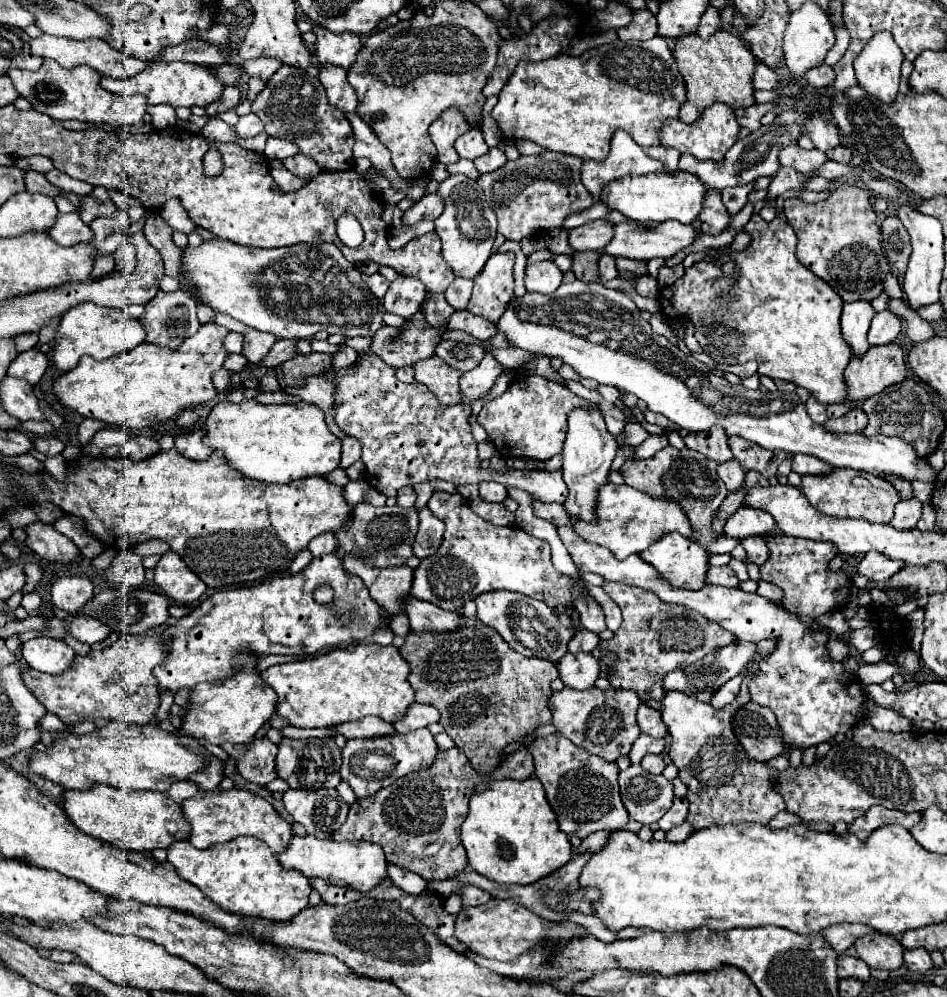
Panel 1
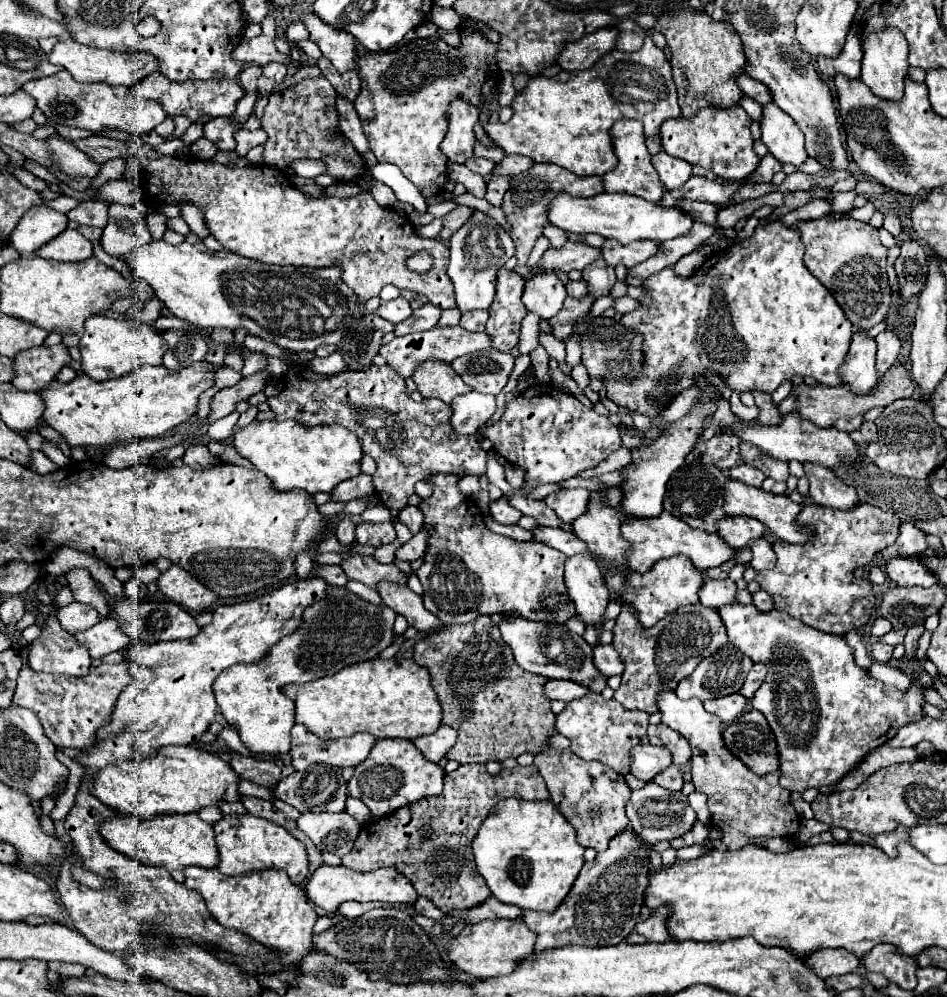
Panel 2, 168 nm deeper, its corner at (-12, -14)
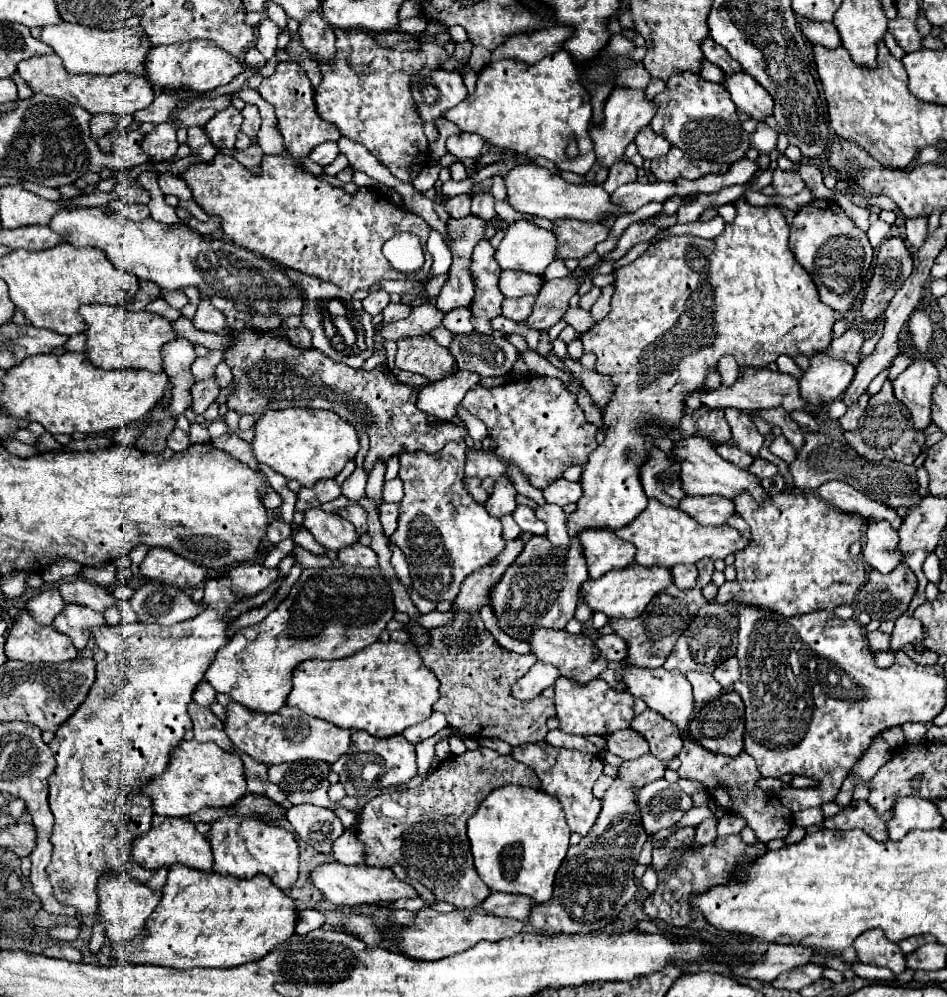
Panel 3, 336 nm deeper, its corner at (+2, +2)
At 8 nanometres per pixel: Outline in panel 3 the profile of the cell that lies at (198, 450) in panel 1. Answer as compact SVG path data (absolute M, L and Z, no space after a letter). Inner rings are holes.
M174 428L174 432L172 432L172 434L168 436L168 440L166 440L166 446L168 446L170 450L174 450L174 452L180 452L180 450L184 450L184 448L190 446L190 438L188 438L188 434L182 432L180 428Z

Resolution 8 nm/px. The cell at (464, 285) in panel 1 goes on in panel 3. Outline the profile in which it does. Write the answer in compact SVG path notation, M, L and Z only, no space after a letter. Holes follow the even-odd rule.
M456 308L456 310L452 310L450 314L444 316L442 324L444 324L452 334L468 334L468 332L474 330L474 328L472 328L472 322L470 322L470 316L472 316L470 308Z

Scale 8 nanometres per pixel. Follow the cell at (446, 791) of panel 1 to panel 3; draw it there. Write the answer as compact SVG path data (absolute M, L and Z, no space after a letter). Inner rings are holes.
M476 748L442 760L416 790L368 800L358 828L358 838L366 848L366 864L378 868L402 864L408 876L424 884L436 900L450 902L460 910L480 906L492 890L486 888L474 868L466 822L492 790L508 784L540 788L540 780L530 766L516 762L510 754Z

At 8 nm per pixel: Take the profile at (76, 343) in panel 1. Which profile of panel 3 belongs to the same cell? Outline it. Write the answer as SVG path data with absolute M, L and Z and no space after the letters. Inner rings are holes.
M82 306L80 316L88 324L86 348L88 358L100 368L144 368L150 372L162 372L162 346L168 340L176 340L172 322L152 312L130 312L124 306Z

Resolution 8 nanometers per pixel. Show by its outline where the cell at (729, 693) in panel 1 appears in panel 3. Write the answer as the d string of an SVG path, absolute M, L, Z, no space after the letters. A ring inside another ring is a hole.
M688 672L686 678L690 680L694 688L694 700L696 702L708 702L722 694L722 686L714 680L712 674L706 672Z

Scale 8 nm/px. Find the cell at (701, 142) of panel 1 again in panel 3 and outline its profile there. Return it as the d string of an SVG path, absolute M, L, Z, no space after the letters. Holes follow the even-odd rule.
M680 72L668 78L666 88L654 96L654 102L658 104L658 110L650 122L652 130L692 158L732 164L744 158L750 148L748 134L738 120L738 110L722 84L708 82L692 72Z

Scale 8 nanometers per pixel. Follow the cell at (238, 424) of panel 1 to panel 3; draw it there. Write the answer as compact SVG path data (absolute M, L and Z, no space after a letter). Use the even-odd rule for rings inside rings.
M286 408L286 410L268 410L262 418L256 420L254 424L254 440L252 440L252 450L256 454L256 460L260 464L270 466L274 472L282 474L288 480L296 480L306 488L312 488L316 480L328 480L336 478L348 460L354 460L358 452L358 432L342 420L336 412L330 410L308 410L308 408Z

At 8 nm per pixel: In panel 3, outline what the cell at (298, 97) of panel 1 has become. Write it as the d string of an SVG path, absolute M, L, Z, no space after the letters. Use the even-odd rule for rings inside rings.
M246 104L246 108L242 110L242 116L244 116L244 122L242 122L242 132L244 132L244 134L248 134L248 136L254 140L254 138L256 138L258 128L260 128L260 122L262 122L260 112L258 112L258 108L256 108L256 106Z

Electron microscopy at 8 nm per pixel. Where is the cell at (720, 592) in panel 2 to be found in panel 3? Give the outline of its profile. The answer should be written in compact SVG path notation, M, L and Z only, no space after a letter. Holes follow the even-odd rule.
M678 564L678 566L672 566L670 572L672 572L672 580L674 580L674 584L678 588L692 588L692 586L696 586L696 578L698 578L696 566L682 566L682 564Z

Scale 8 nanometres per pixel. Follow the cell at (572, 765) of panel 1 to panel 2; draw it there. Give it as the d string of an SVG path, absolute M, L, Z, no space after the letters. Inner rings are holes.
M548 748L534 758L534 766L546 780L552 802L574 826L578 844L584 848L594 848L596 852L604 852L616 834L628 830L630 820L626 820L626 802L630 800L632 790L620 774L606 768L604 764L586 762L580 756L574 756L570 748Z

